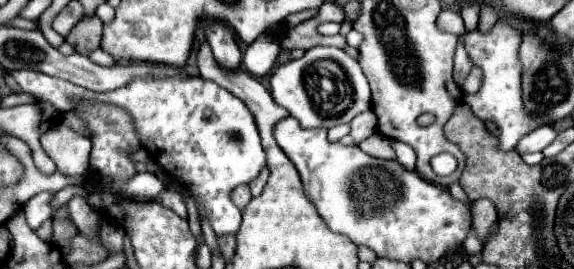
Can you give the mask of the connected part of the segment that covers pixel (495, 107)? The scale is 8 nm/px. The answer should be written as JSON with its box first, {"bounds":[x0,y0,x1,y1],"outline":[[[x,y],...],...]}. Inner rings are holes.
{"bounds":[464,21,538,151],"outline":[[[498,21],[488,33],[472,31],[464,39],[464,47],[472,65],[480,67],[484,73],[480,91],[476,95],[464,95],[464,101],[472,107],[478,119],[494,121],[494,125],[498,127],[502,151],[512,151],[520,137],[538,129],[538,125],[532,125],[532,121],[528,121],[528,115],[524,113],[524,101],[520,97],[520,77],[522,77],[522,65],[518,57],[520,41],[522,33],[506,21]]]}

